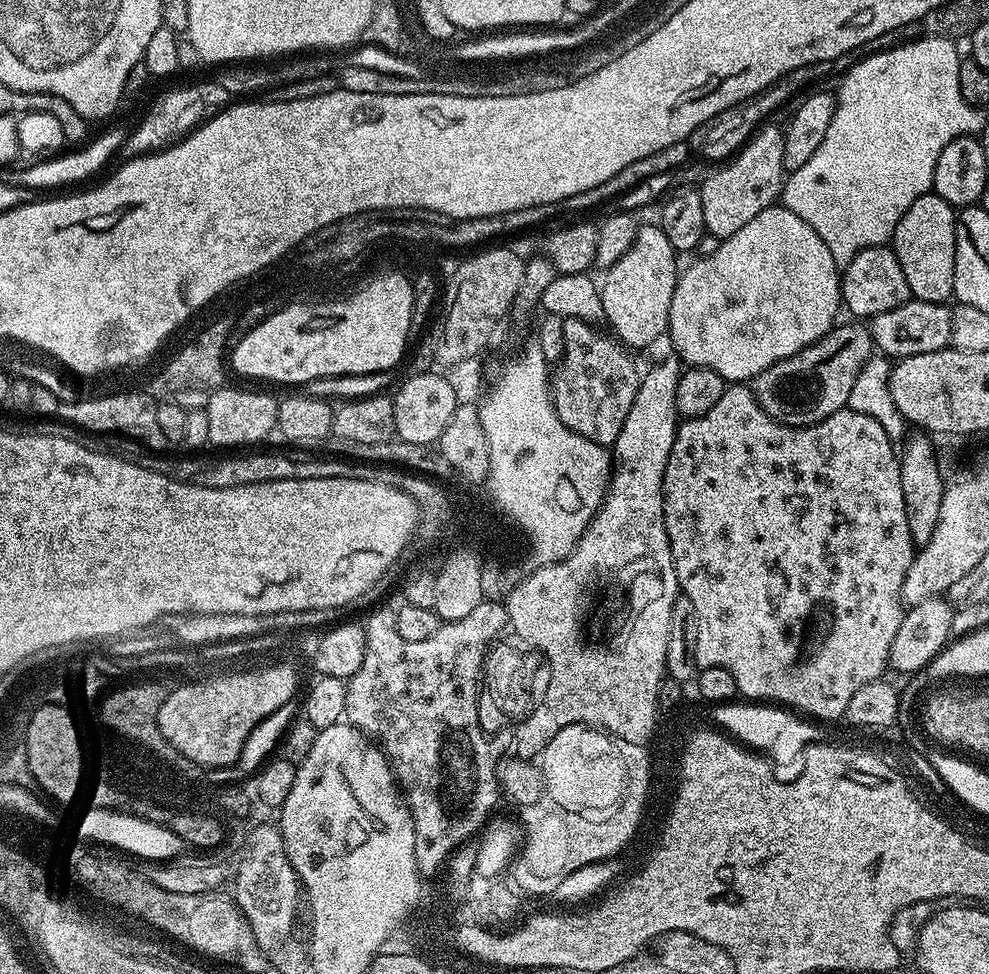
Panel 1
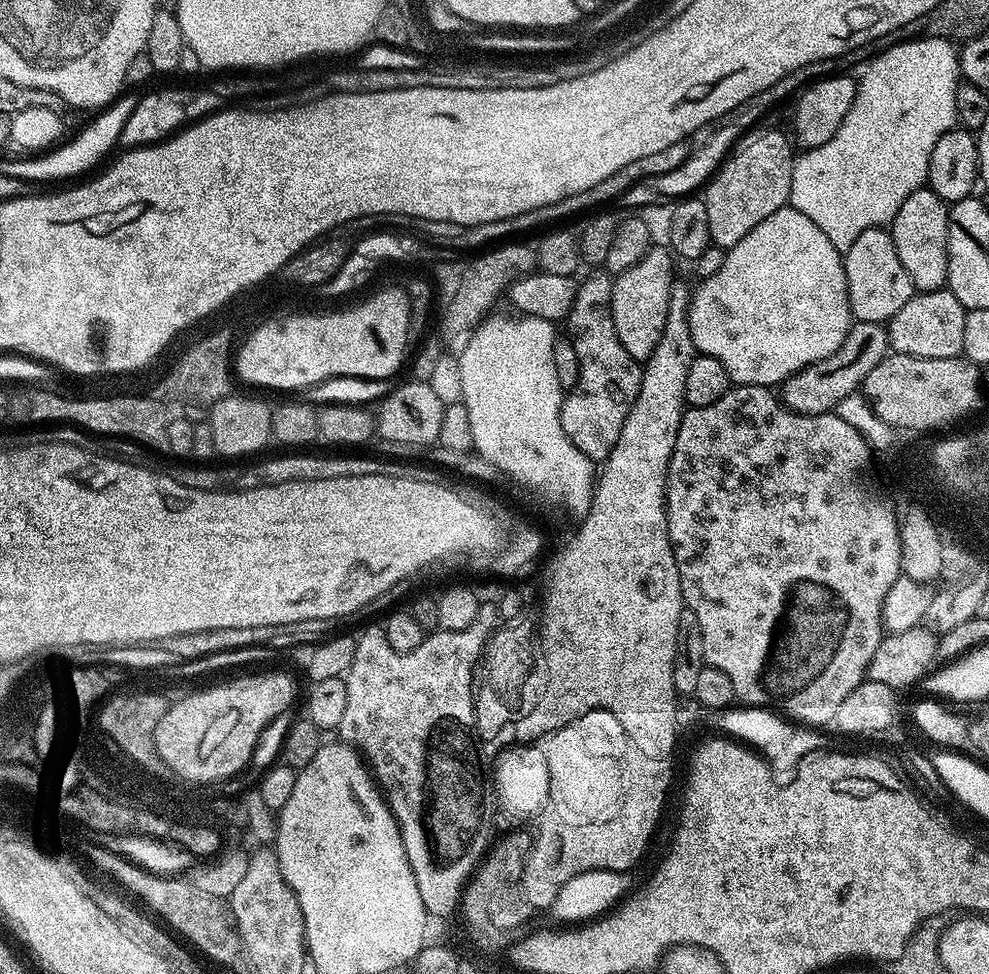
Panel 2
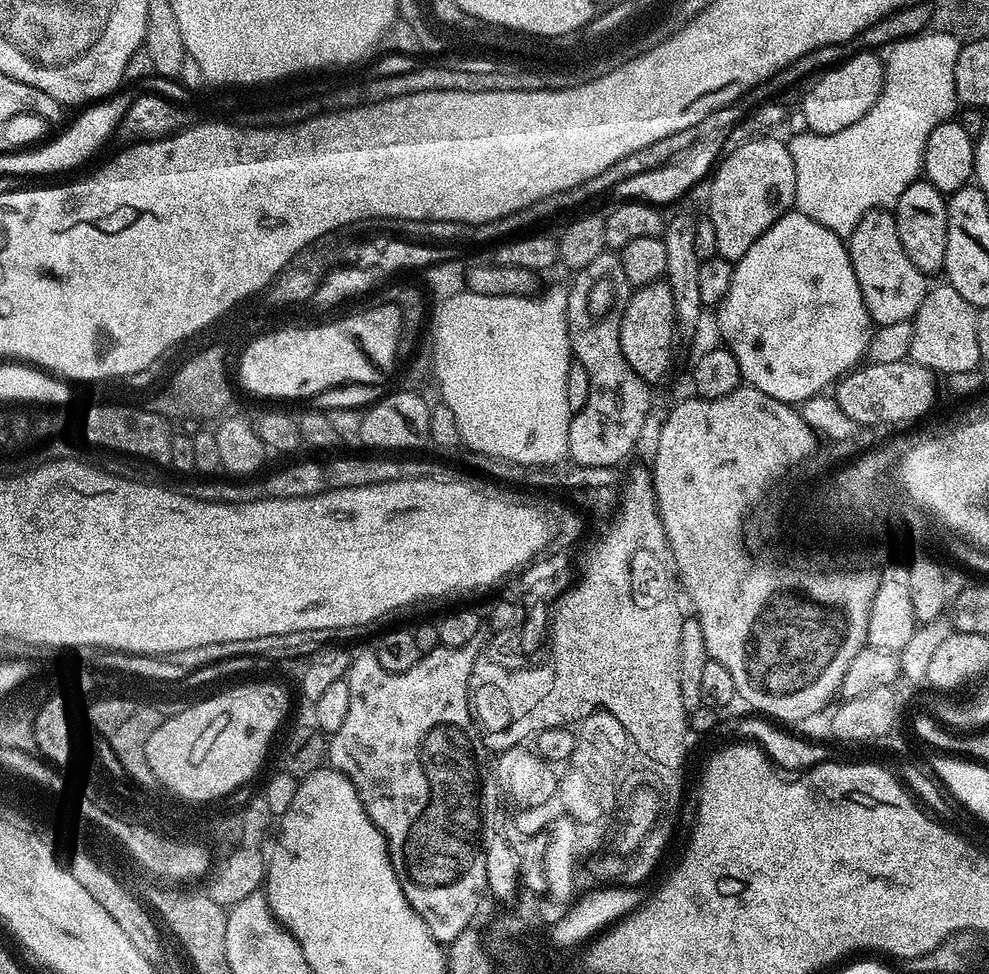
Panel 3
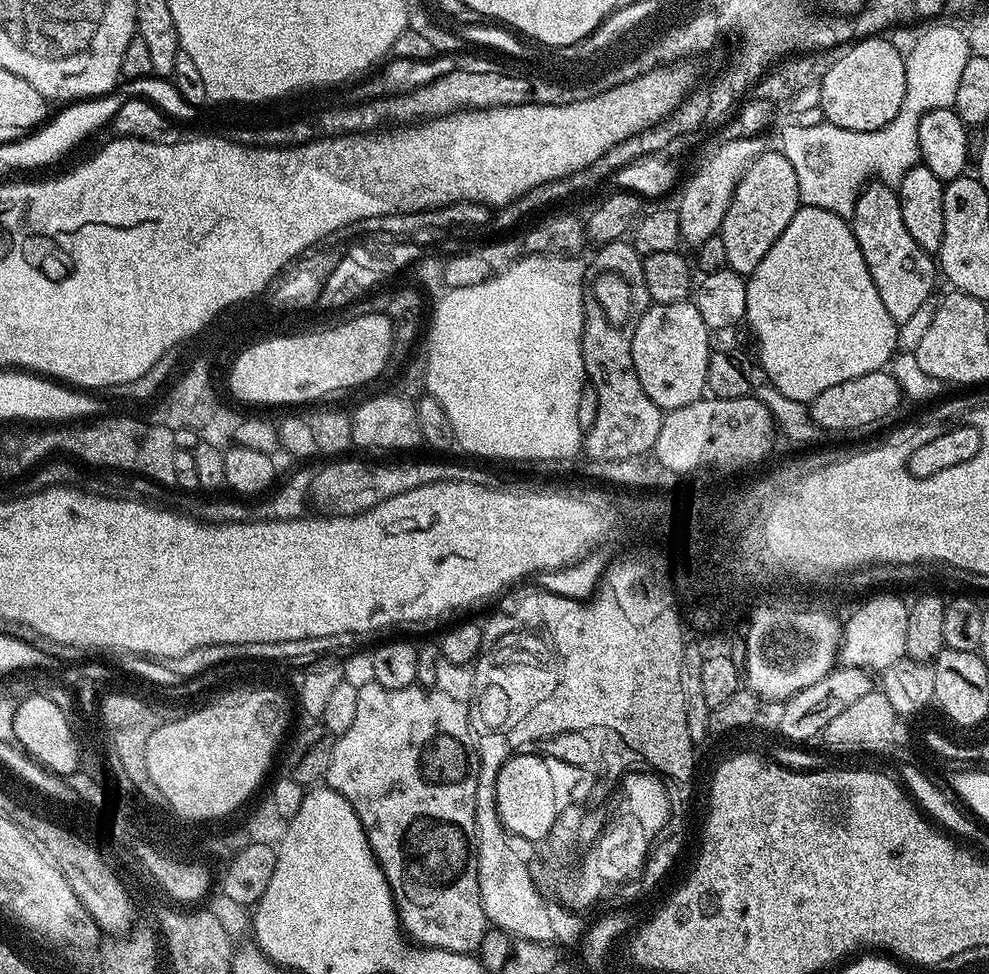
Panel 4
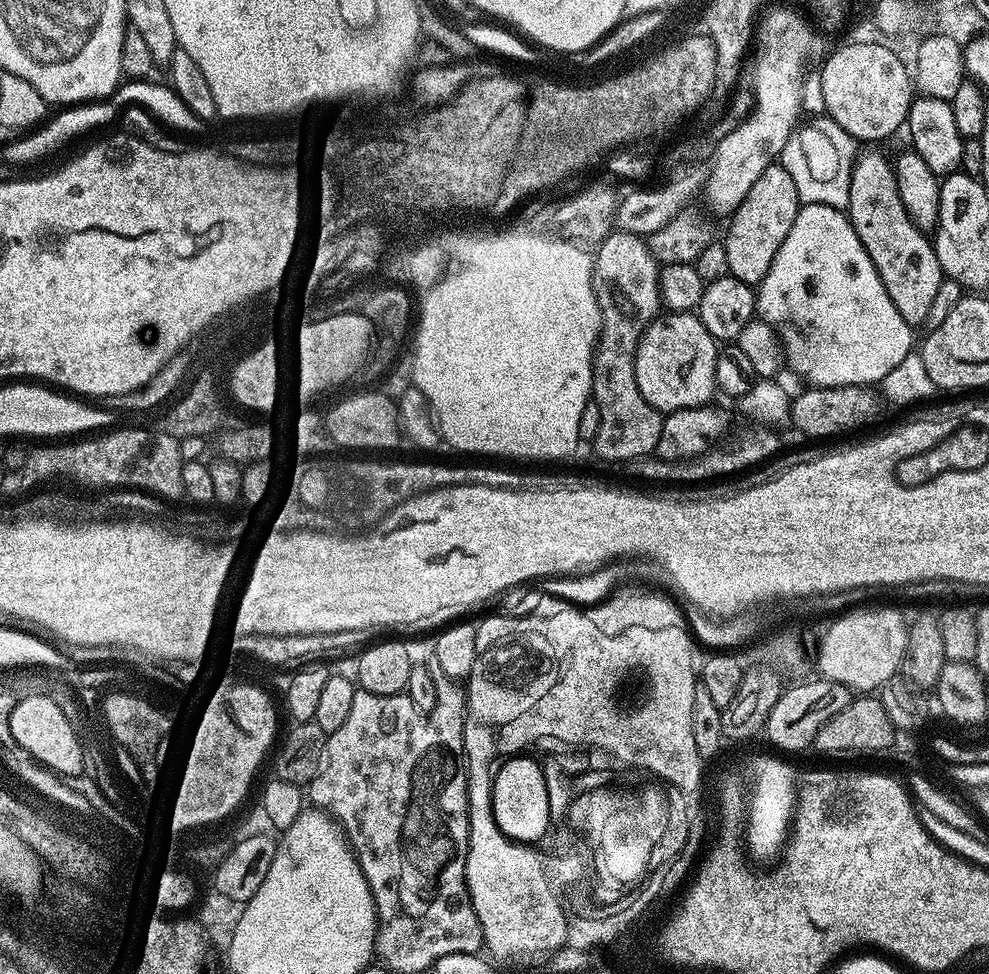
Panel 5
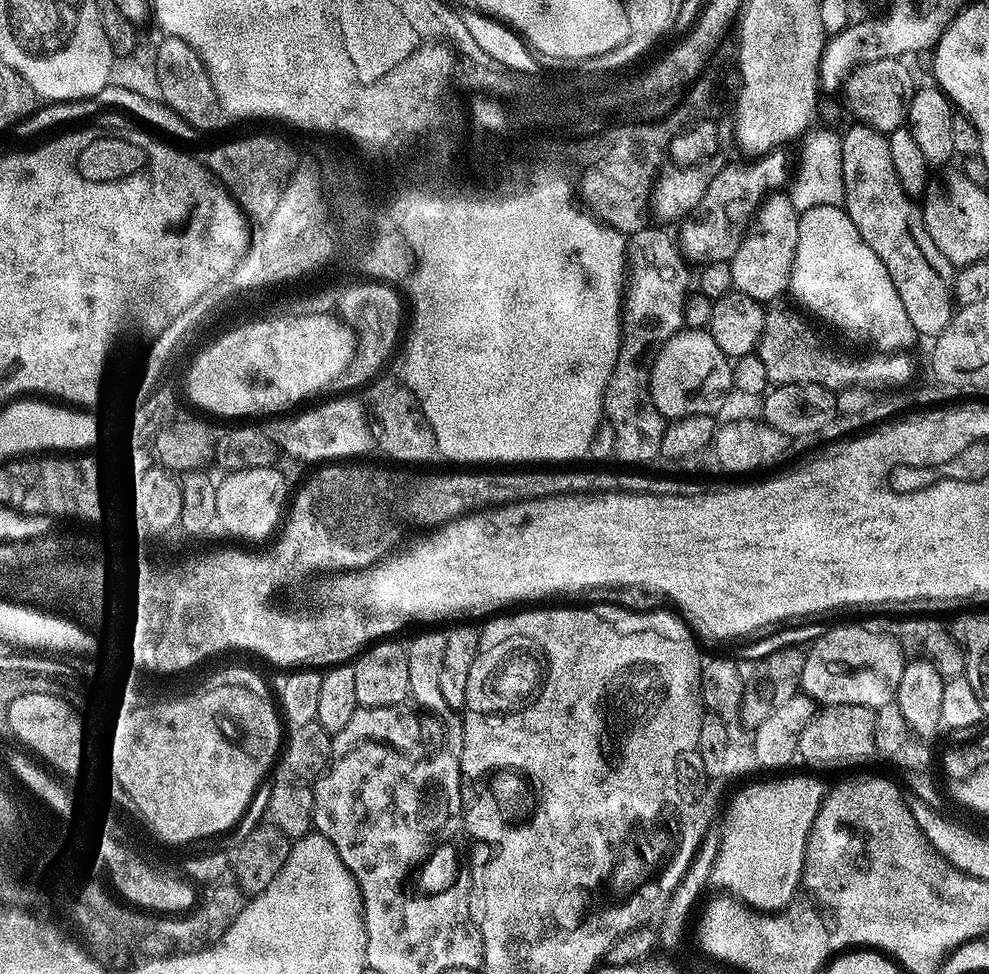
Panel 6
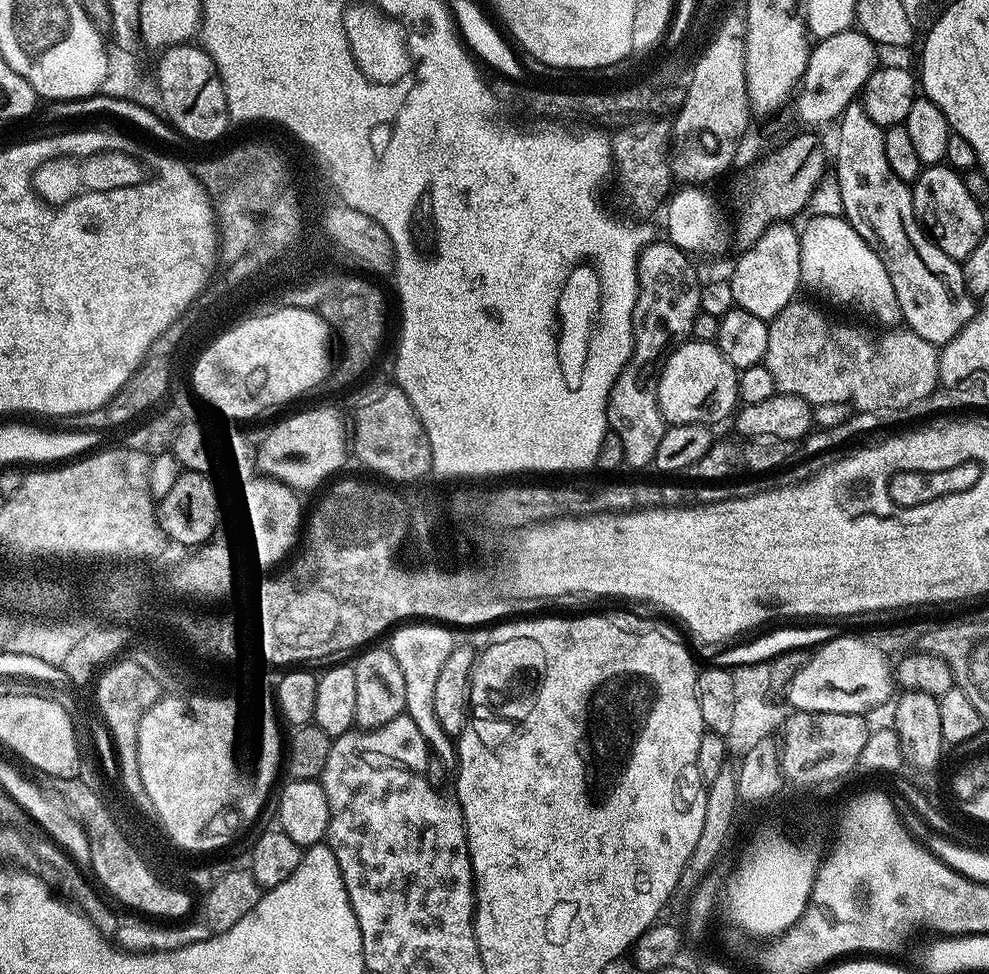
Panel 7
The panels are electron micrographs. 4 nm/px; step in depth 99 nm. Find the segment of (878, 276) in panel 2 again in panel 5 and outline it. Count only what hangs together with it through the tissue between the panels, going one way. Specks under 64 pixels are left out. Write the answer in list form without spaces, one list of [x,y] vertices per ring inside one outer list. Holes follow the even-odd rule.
[[[863,152],[855,157],[852,165],[846,215],[854,226],[866,254],[870,254],[870,262],[874,262],[878,270],[882,286],[886,286],[886,294],[890,294],[890,302],[898,306],[898,314],[902,314],[902,318],[906,318],[910,325],[923,325],[930,314],[930,306],[934,306],[938,286],[946,279],[944,271],[940,268],[933,241],[920,231],[910,214],[906,214],[906,206],[902,206],[902,198],[898,198],[898,182],[893,161],[887,160],[880,152]]]

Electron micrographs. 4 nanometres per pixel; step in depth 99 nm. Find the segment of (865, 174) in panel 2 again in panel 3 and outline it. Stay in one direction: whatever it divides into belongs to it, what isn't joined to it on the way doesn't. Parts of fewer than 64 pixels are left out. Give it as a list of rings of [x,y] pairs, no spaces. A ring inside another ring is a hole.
[[[953,38],[924,39],[900,40],[897,44],[891,45],[884,65],[882,94],[876,105],[862,118],[858,118],[854,126],[838,130],[838,134],[803,134],[804,136],[796,136],[793,140],[787,141],[790,158],[794,158],[795,211],[806,214],[806,218],[814,218],[818,226],[834,230],[834,234],[841,238],[847,238],[854,226],[858,226],[858,222],[862,222],[864,215],[872,209],[895,209],[898,198],[902,198],[906,186],[910,186],[921,175],[926,138],[930,138],[930,130],[934,130],[934,126],[938,126],[944,120],[953,119],[957,111],[954,66],[958,62],[961,41]]]

